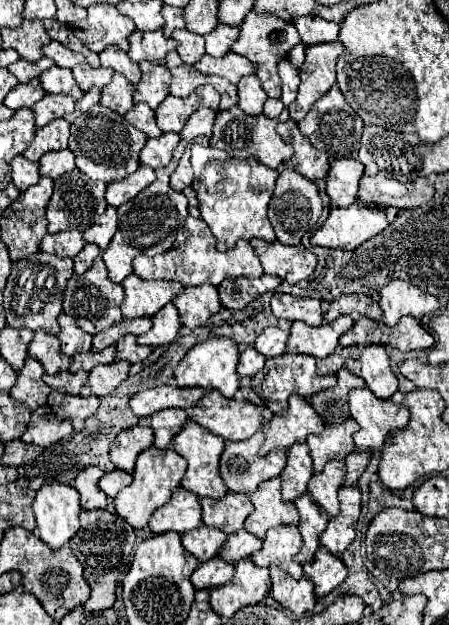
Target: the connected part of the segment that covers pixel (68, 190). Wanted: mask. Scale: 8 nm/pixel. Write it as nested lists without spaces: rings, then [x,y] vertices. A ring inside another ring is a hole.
[[[73,169],[71,173],[65,173],[59,179],[55,179],[53,197],[51,197],[49,205],[47,205],[49,233],[69,231],[69,229],[77,229],[77,231],[89,229],[97,221],[97,217],[101,217],[101,213],[107,207],[105,189],[107,189],[107,183],[93,181],[87,175],[83,175],[79,169]]]

